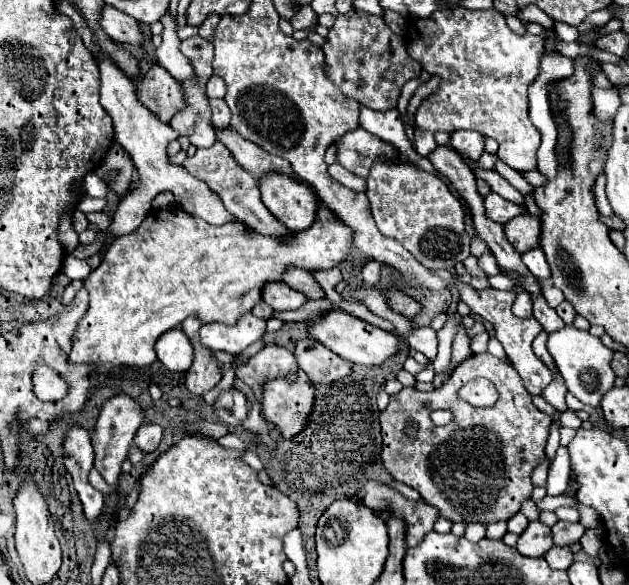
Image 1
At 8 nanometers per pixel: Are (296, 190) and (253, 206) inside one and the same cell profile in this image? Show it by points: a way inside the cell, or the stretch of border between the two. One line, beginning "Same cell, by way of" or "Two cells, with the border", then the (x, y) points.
Two cells, with the border (258, 185), (261, 199), (267, 206), (267, 209), (290, 231)

